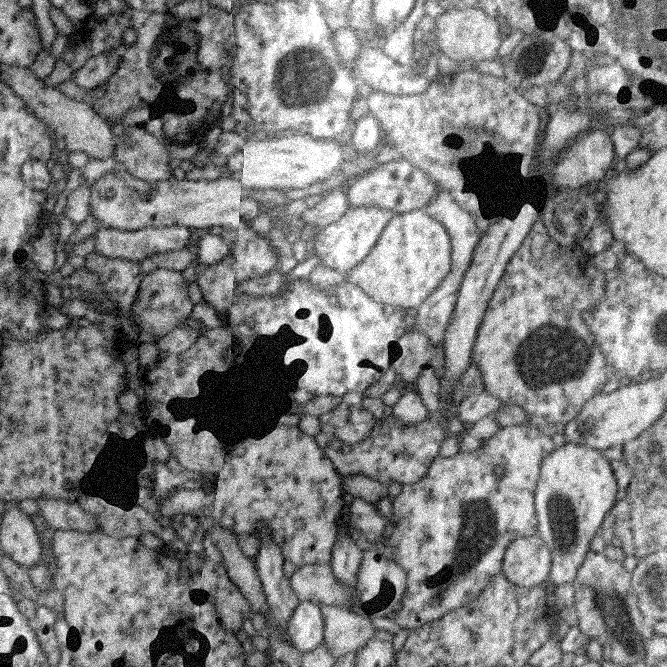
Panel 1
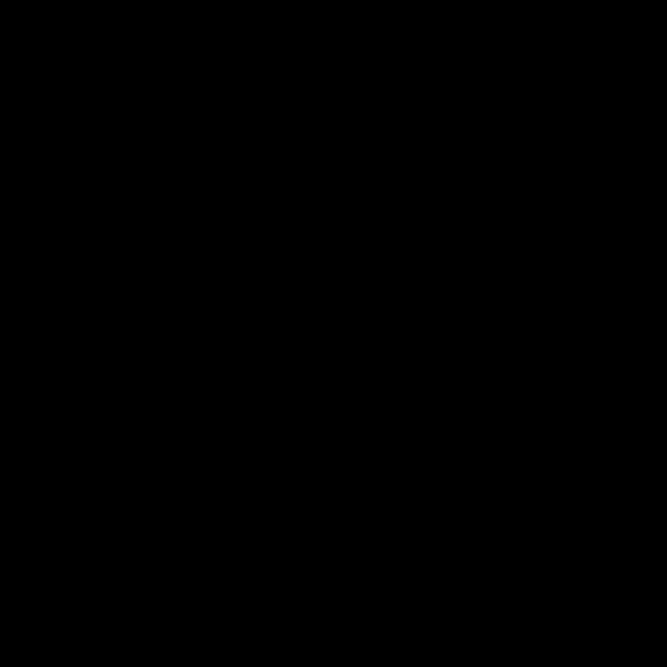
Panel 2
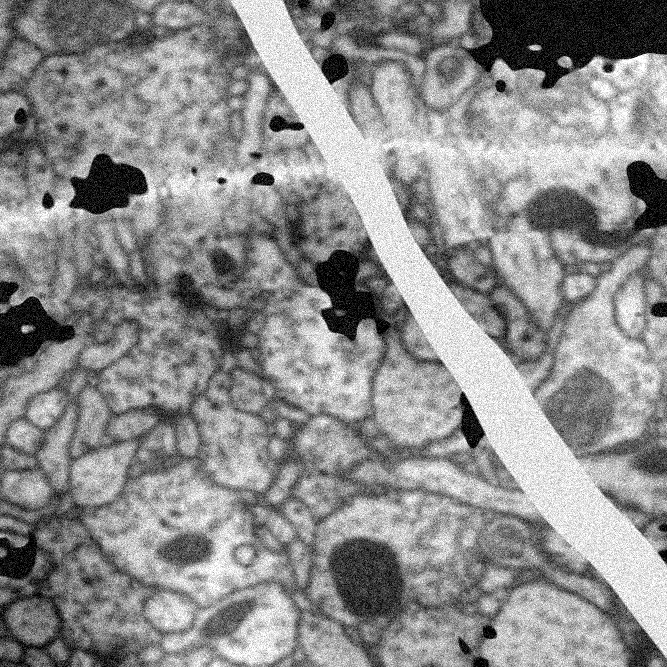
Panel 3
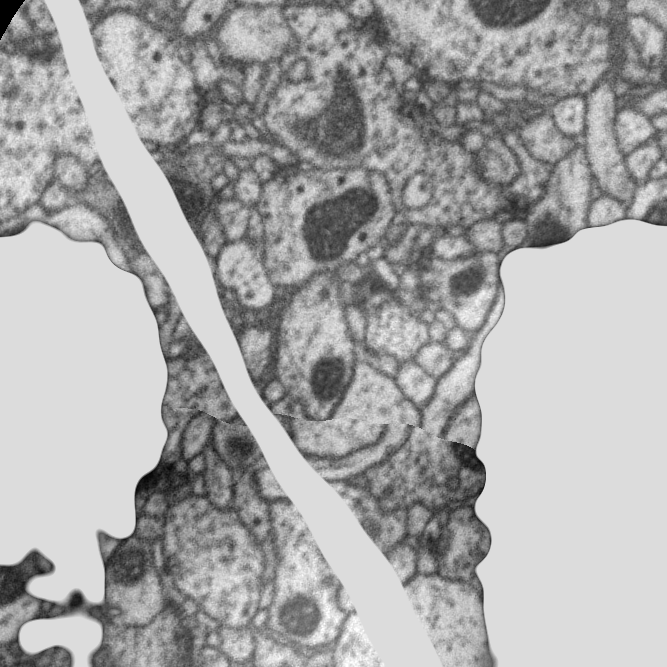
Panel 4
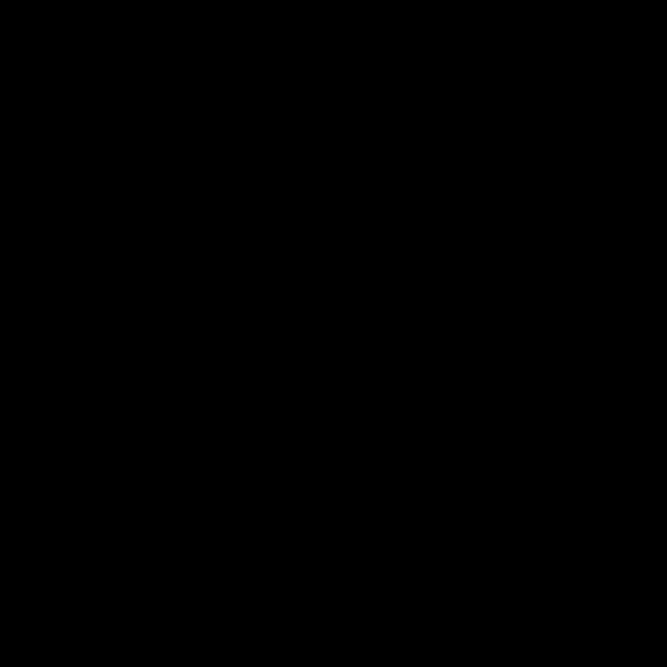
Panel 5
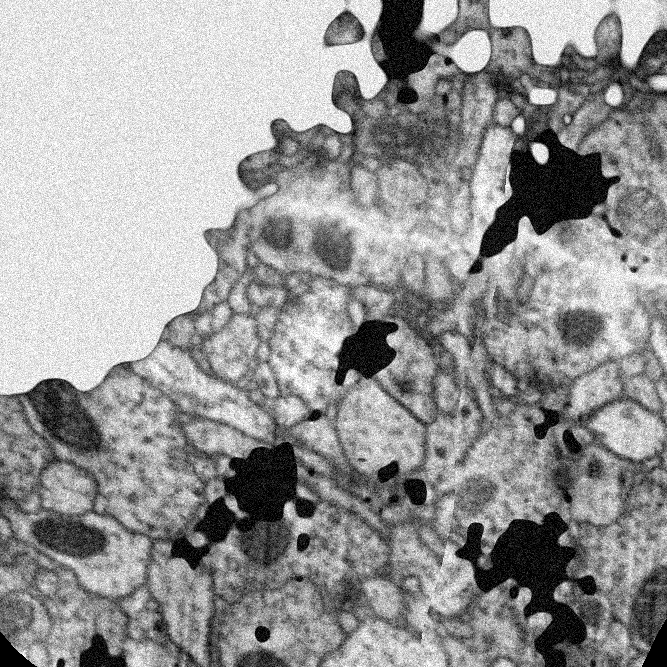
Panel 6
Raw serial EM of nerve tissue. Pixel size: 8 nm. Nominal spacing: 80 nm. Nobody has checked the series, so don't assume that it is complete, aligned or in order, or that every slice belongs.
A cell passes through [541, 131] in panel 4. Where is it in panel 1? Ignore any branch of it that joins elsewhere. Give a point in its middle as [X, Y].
[315, 582]

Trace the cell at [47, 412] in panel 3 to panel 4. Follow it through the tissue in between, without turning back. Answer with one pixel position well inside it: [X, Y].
[633, 128]

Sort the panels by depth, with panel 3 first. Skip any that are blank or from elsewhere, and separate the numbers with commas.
3, 1, 6, 4

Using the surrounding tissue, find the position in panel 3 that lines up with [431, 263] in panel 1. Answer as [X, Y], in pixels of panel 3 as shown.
[420, 424]

